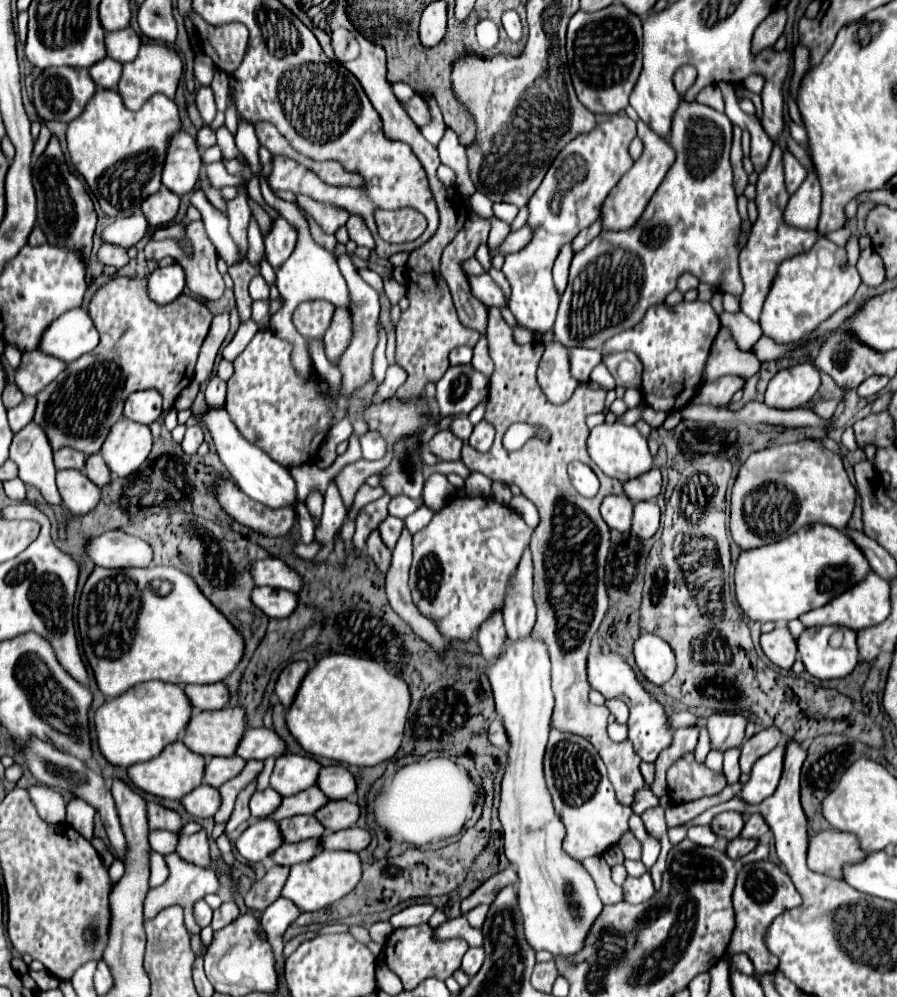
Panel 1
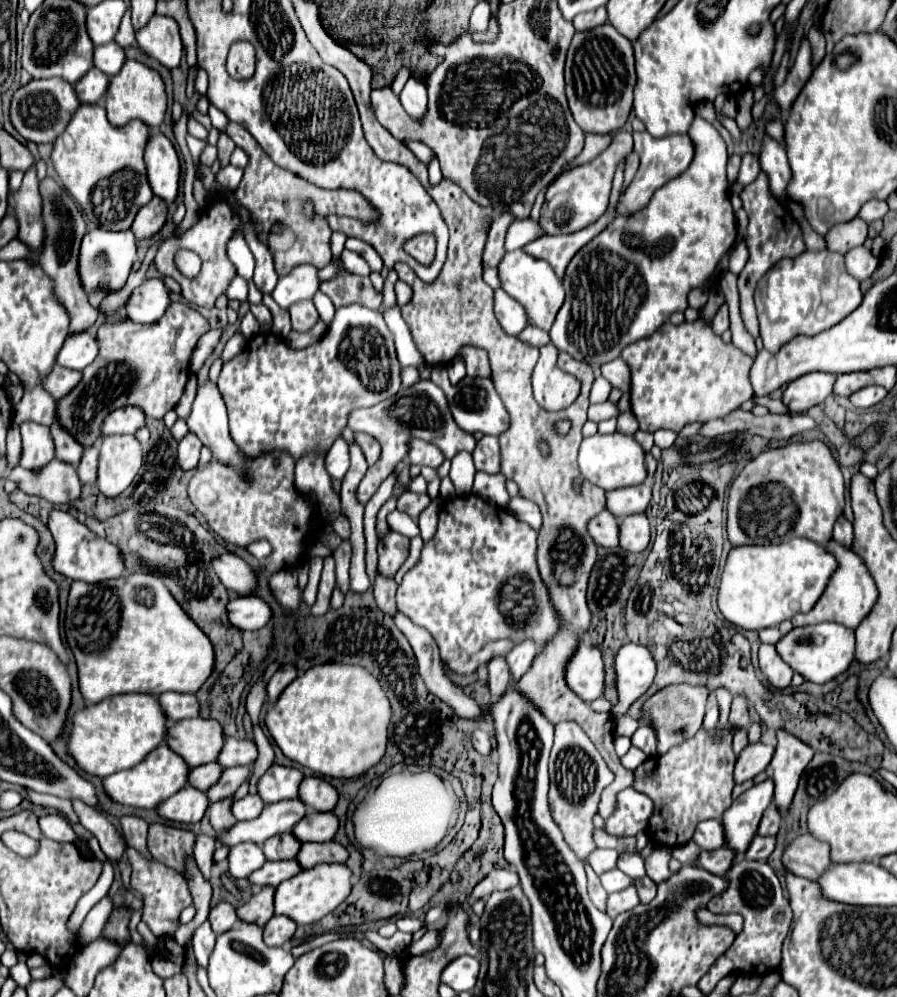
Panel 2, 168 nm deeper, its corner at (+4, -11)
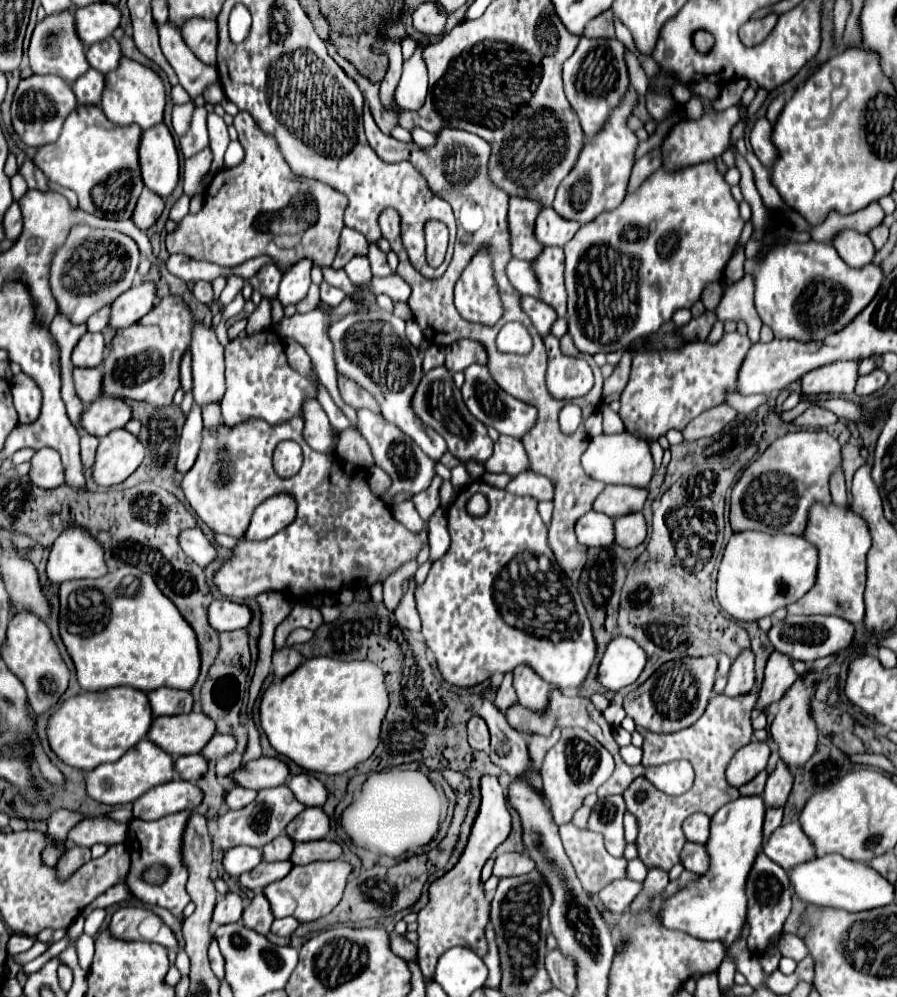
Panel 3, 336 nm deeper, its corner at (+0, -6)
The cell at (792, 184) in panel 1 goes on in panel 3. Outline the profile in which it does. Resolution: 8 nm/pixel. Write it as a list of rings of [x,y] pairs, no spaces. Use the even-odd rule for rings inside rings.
[[[760,117],[750,131],[750,143],[752,143],[756,157],[762,161],[764,167],[772,167],[776,159],[776,151],[770,141],[770,135],[772,135],[772,125],[768,123],[766,117]]]

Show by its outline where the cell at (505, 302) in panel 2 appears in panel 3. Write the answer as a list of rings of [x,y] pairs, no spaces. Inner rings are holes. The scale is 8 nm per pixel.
[[[528,295],[522,297],[522,307],[524,307],[524,311],[530,315],[530,319],[532,319],[532,323],[536,325],[538,333],[540,333],[542,337],[546,337],[546,335],[550,333],[554,321],[558,319],[556,311],[554,311],[552,307],[548,307],[548,303],[544,303],[544,301],[540,301],[540,299],[534,299],[534,297],[528,297]]]

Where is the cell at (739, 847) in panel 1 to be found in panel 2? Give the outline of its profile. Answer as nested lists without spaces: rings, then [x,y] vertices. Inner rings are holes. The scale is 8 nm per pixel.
[[[724,846],[724,848],[712,850],[712,852],[702,852],[696,866],[702,866],[704,870],[708,870],[712,874],[726,876],[726,872],[734,864],[734,858],[736,858],[736,852],[732,852],[732,848],[728,848],[728,846]]]

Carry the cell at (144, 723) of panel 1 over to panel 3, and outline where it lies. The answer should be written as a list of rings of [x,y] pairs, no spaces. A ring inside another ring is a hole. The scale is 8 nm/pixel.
[[[112,687],[94,693],[78,693],[66,701],[48,719],[48,743],[66,765],[92,771],[100,763],[120,759],[140,739],[146,737],[152,725],[152,711],[146,693],[134,687]]]

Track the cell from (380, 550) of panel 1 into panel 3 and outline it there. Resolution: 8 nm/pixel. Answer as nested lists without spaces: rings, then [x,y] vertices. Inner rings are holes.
[[[406,593],[402,603],[398,605],[396,613],[394,613],[396,621],[400,627],[406,627],[408,631],[412,633],[420,633],[420,617],[418,617],[418,611],[416,611],[416,603],[414,603],[414,595],[412,593]]]

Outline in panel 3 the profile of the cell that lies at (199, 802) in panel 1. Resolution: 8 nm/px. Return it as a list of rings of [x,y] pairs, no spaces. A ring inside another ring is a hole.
[[[172,779],[152,791],[146,791],[140,799],[134,801],[132,813],[136,819],[156,821],[170,813],[194,811],[202,803],[202,791],[188,781]]]

